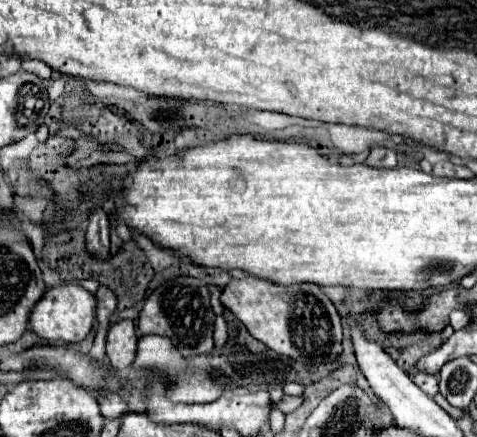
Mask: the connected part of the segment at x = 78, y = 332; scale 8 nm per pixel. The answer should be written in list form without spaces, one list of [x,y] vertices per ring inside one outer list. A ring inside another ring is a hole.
[[[59,285],[47,289],[43,299],[39,299],[31,311],[29,325],[37,337],[53,343],[79,343],[87,337],[95,321],[95,297],[81,285]]]

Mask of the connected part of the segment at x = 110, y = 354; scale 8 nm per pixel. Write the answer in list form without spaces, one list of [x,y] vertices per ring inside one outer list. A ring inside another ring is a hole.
[[[117,321],[109,327],[107,333],[107,359],[115,371],[127,369],[135,359],[137,347],[137,331],[133,321]]]

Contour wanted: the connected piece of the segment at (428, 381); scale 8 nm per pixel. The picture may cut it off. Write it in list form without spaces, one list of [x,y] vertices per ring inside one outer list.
[[[415,373],[411,379],[413,379],[413,383],[415,383],[419,389],[423,389],[429,397],[433,397],[433,395],[439,393],[439,387],[437,387],[439,377],[437,377],[437,375],[423,375],[423,373]]]

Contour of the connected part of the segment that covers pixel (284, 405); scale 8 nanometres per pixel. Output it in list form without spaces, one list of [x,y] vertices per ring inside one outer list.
[[[283,395],[283,397],[281,397],[281,401],[279,401],[277,405],[273,405],[273,403],[271,403],[271,407],[277,407],[277,409],[281,409],[281,411],[287,415],[287,413],[295,411],[295,409],[297,409],[301,403],[303,403],[303,397],[291,397],[291,395]]]

